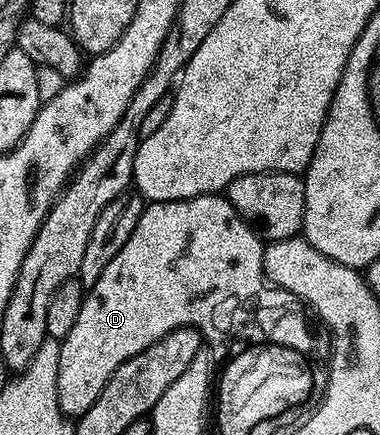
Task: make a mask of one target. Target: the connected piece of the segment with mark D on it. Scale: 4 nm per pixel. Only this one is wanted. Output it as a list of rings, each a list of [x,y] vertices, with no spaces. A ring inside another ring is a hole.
[[[204,193],[201,197],[191,197],[185,201],[153,201],[145,204],[142,215],[138,219],[138,227],[134,227],[134,231],[130,231],[130,239],[126,239],[122,251],[118,251],[118,255],[114,255],[114,259],[110,259],[106,271],[102,271],[102,275],[98,275],[98,283],[87,286],[82,311],[78,311],[78,323],[74,323],[70,335],[66,335],[60,342],[58,407],[64,412],[65,417],[79,419],[86,411],[90,411],[94,399],[98,399],[102,387],[106,387],[106,383],[112,378],[114,371],[118,371],[118,367],[122,367],[122,363],[126,363],[126,359],[134,359],[134,355],[146,351],[146,347],[150,347],[154,343],[158,343],[158,339],[170,335],[170,331],[187,325],[191,329],[212,329],[212,313],[216,313],[216,309],[220,309],[220,305],[236,305],[236,301],[244,301],[244,297],[248,297],[248,293],[252,293],[252,289],[256,289],[256,285],[260,285],[260,278],[264,276],[264,246],[265,242],[260,234],[248,224],[246,219],[242,219],[242,215],[238,215],[236,208],[228,202],[227,196],[220,193]]]

